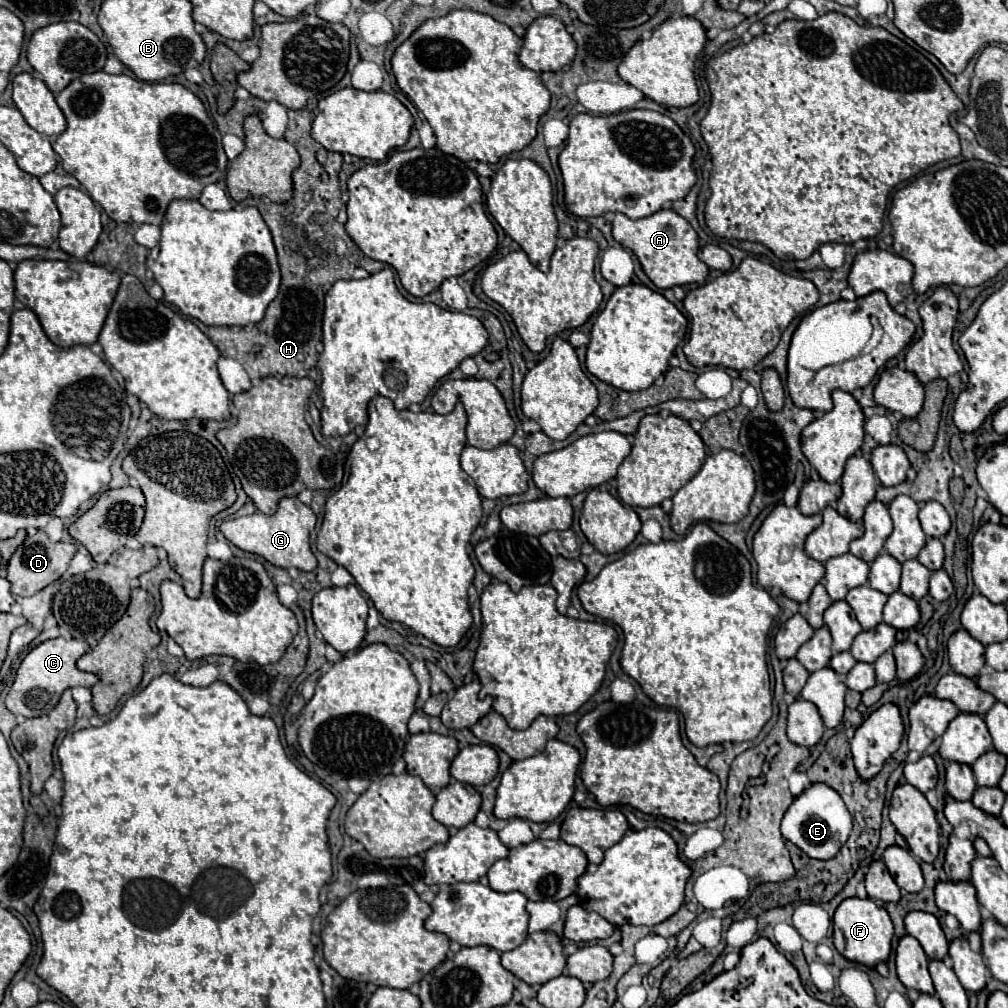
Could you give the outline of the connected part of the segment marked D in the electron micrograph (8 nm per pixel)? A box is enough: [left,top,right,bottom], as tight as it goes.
[7,531,77,595]

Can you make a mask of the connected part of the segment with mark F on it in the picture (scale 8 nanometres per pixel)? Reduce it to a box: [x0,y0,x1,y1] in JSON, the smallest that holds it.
[833,897,893,969]

